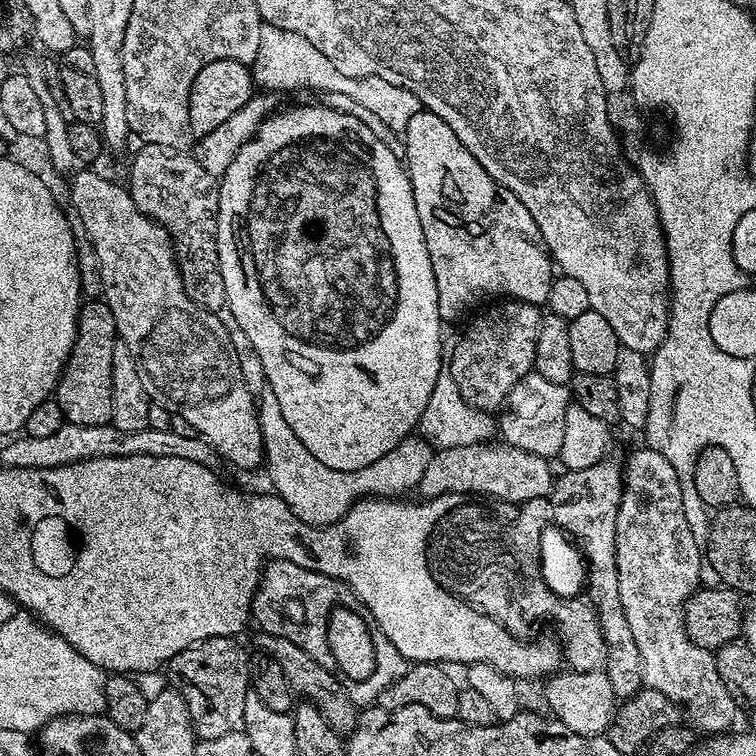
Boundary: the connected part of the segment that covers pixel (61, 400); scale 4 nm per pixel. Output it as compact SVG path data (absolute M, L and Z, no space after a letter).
M92 298L80 309L80 317L76 319L76 341L68 361L60 375L60 381L56 383L54 399L62 410L65 421L69 424L81 424L82 426L98 426L109 423L112 419L112 367L114 366L114 346L118 337L116 335L116 323L110 306L103 299Z

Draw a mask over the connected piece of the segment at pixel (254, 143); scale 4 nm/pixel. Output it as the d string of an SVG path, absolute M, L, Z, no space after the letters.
M304 104L301 108L292 108L289 112L277 111L268 117L264 124L256 131L250 142L234 154L234 162L219 177L220 197L218 198L218 226L216 227L216 245L218 246L218 266L222 270L222 282L226 286L226 302L230 314L238 318L238 326L246 330L246 338L250 338L250 346L262 358L262 370L266 387L274 390L274 398L278 398L278 406L282 406L282 418L290 422L290 430L298 434L302 446L322 462L322 466L330 466L330 470L362 470L362 466L370 466L370 462L378 462L382 454L390 454L408 436L413 435L414 429L419 425L423 410L434 391L434 384L438 380L441 369L446 364L446 348L440 345L440 327L442 321L438 314L438 286L434 282L434 266L430 266L430 254L426 250L426 238L422 230L422 222L418 218L418 206L414 206L414 190L408 177L407 167L402 163L401 157L392 153L392 148L371 128L371 123L363 124L356 116L348 112L339 112L336 108L323 108L320 104Z

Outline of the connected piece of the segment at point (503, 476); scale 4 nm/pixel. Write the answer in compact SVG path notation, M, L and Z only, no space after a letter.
M503 442L439 449L433 455L430 466L426 466L426 474L422 474L418 492L424 498L453 492L472 498L504 500L513 506L522 506L530 498L551 497L554 475L548 464L551 464L549 457L530 454Z

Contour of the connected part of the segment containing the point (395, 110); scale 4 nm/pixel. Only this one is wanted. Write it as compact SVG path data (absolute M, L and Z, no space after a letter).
M265 24L262 30L262 39L258 42L258 58L250 65L250 71L255 87L272 94L292 92L295 88L313 88L316 92L333 92L336 96L345 96L358 107L365 108L373 116L373 121L381 120L396 134L403 134L406 126L410 126L410 118L414 118L414 114L422 110L420 99L410 90L394 86L394 82L350 78L340 73L334 62L330 62L330 58L326 58L326 54L322 54L322 50L314 46L314 42L306 42L302 34L294 34L273 24Z

